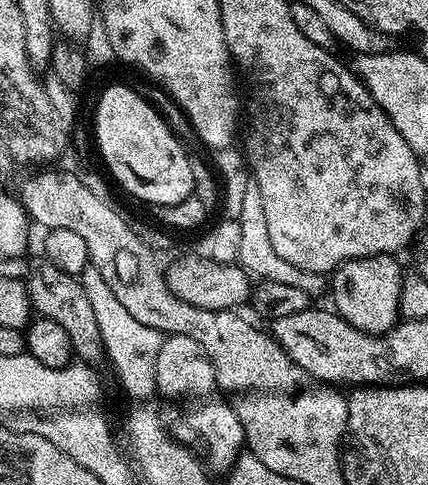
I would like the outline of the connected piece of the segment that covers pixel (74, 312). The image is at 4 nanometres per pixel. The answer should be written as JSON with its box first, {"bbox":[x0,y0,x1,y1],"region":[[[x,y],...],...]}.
{"bbox":[26,260,105,360],"region":[[[39,260],[28,270],[26,285],[28,301],[37,315],[46,320],[54,320],[54,324],[62,324],[66,336],[70,336],[73,355],[80,360],[105,357],[104,345],[98,332],[98,320],[94,316],[94,308],[90,304],[90,296],[82,290],[79,277],[75,274],[62,272],[52,262]]]}

